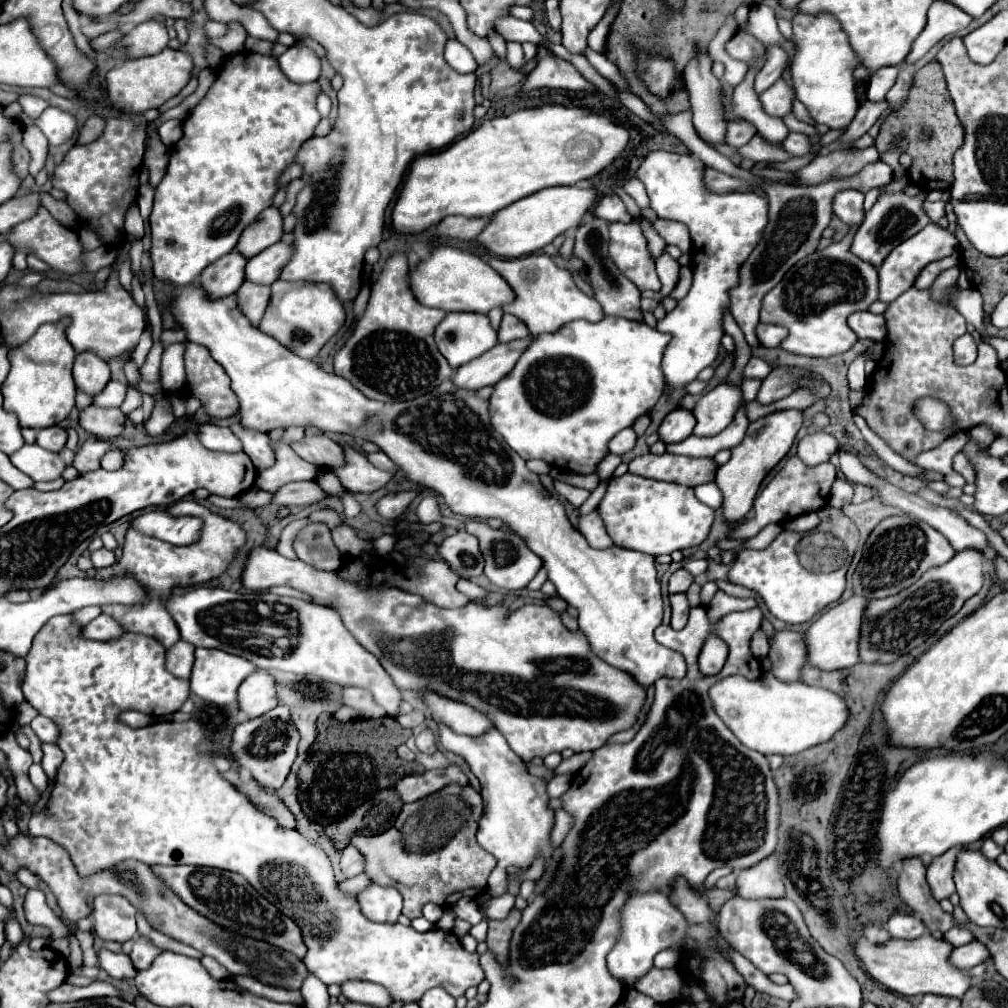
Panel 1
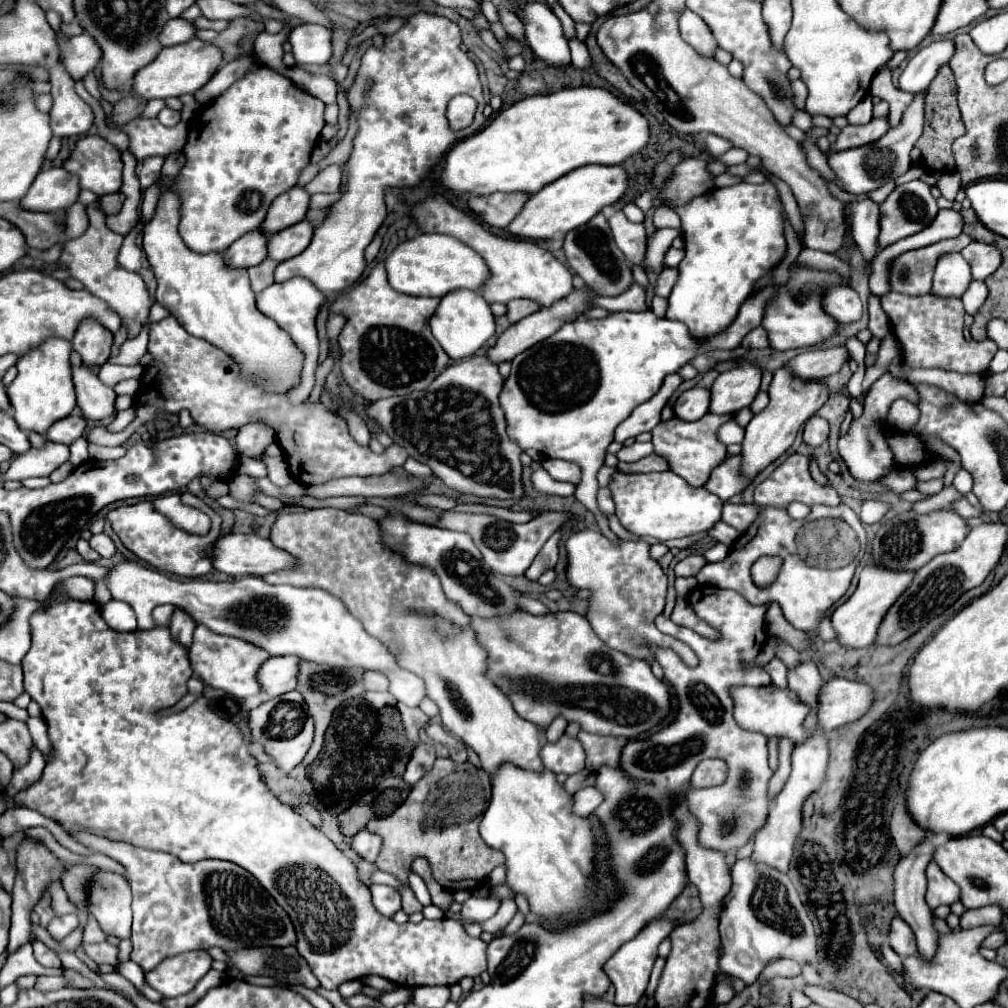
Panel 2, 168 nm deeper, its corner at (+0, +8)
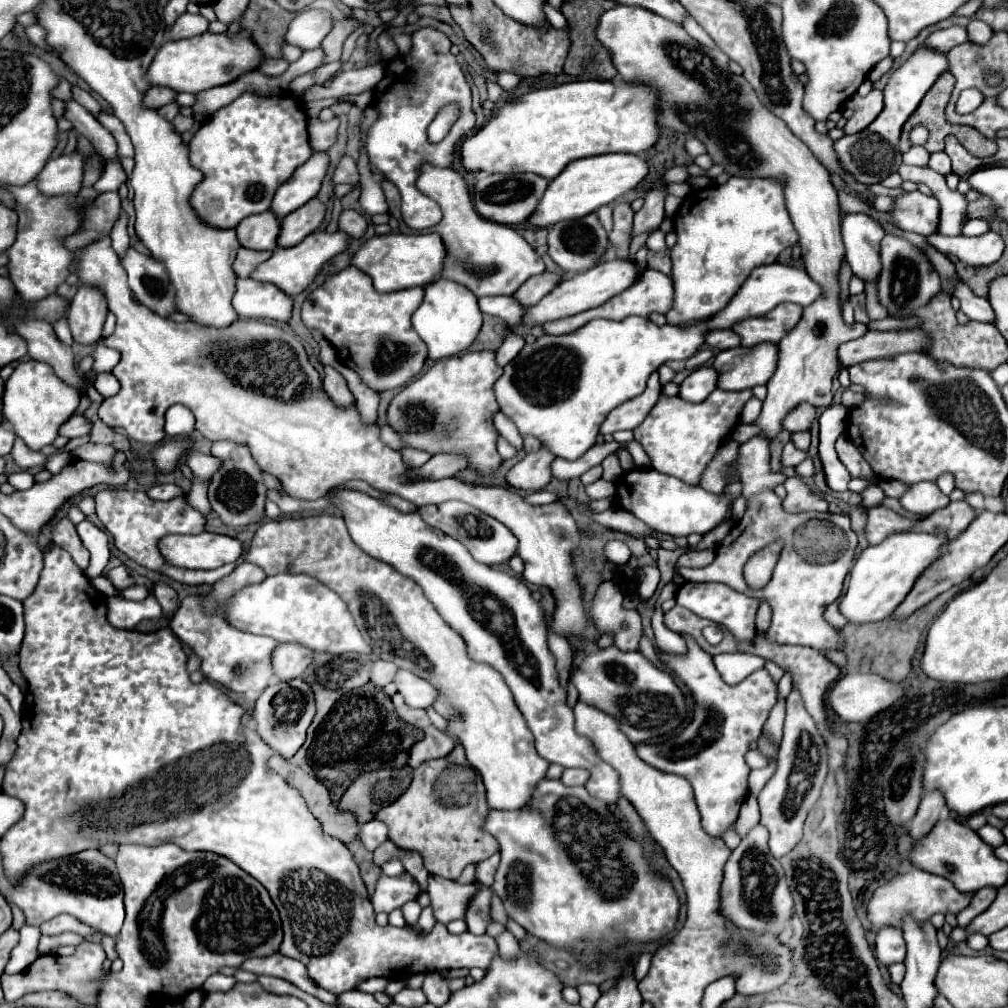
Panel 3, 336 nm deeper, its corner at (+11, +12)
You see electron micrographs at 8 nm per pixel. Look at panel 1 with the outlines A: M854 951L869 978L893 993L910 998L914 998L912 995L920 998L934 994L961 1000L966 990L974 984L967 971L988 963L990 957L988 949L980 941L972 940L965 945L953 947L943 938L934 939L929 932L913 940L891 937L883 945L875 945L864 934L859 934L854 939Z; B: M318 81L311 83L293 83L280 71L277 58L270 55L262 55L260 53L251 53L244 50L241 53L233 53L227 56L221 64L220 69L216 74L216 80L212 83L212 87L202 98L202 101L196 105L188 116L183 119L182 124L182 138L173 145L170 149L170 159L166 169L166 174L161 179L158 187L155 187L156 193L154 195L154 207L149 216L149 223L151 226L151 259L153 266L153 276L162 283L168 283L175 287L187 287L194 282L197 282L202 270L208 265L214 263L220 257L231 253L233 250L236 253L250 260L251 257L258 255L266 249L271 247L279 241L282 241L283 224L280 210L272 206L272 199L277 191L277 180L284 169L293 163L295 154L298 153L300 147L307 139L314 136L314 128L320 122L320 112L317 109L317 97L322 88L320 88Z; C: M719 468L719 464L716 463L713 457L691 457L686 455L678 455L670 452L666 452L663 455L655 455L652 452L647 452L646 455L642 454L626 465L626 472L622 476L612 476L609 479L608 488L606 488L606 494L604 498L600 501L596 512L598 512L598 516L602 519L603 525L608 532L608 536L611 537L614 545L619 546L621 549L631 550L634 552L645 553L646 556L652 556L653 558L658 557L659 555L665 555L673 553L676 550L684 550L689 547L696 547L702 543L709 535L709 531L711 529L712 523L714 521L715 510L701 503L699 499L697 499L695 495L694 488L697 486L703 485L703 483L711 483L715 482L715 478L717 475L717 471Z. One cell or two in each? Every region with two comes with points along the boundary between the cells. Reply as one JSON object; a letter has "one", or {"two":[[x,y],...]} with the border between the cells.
{"A":{"two":[[953,947],[947,957],[948,961],[956,968],[966,972]]},"B":{"two":[[271,206],[268,206],[239,235],[233,249]]},"C":{"two":[[626,471],[640,474],[647,478],[686,484],[693,488]]}}

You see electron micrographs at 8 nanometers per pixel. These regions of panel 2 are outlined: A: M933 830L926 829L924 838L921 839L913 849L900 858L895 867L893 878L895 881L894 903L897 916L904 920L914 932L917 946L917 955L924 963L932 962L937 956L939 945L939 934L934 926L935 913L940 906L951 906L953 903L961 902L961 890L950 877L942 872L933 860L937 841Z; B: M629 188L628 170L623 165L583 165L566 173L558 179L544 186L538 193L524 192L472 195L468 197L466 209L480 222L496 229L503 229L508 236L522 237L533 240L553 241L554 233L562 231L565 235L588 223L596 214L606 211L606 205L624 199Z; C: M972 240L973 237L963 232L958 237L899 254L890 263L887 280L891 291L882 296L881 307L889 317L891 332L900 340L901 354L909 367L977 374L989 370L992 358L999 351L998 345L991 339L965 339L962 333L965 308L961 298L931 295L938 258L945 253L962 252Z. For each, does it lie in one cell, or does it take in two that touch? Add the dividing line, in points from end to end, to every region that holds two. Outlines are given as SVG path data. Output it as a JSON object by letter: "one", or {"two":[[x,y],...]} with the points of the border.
{"A":{"two":[[932,859],[925,869],[926,889],[924,894],[925,903],[932,910]]},"B":{"two":[[532,194],[522,205],[521,211],[505,227],[505,230]]},"C":{"two":[[891,291],[910,296],[930,294]]}}

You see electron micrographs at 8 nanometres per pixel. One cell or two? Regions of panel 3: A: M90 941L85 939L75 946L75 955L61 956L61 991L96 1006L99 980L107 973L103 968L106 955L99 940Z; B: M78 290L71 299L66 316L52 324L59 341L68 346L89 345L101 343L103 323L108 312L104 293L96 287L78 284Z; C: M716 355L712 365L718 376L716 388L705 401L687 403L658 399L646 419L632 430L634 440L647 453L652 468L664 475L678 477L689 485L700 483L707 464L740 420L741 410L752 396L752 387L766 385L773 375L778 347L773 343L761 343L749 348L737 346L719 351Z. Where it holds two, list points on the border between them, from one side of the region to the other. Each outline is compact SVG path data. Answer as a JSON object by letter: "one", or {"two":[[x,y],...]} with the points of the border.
{"A":"one","B":{"two":[[66,316],[66,322],[75,345]]},"C":{"two":[[716,387],[732,391],[746,388],[751,390]]}}

